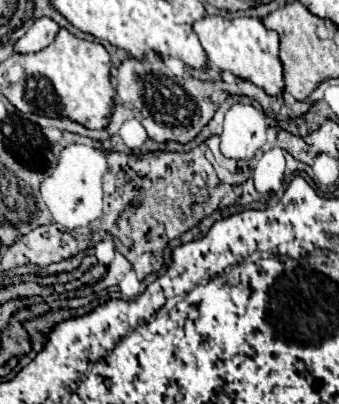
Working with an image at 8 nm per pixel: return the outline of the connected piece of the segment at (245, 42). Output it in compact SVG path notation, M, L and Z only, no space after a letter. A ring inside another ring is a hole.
M205 16L203 20L195 22L195 32L201 40L207 58L219 68L227 70L237 78L249 80L255 86L263 88L269 96L279 96L285 90L283 82L283 68L279 60L279 34L265 28L261 20L255 18L223 18L223 16Z

